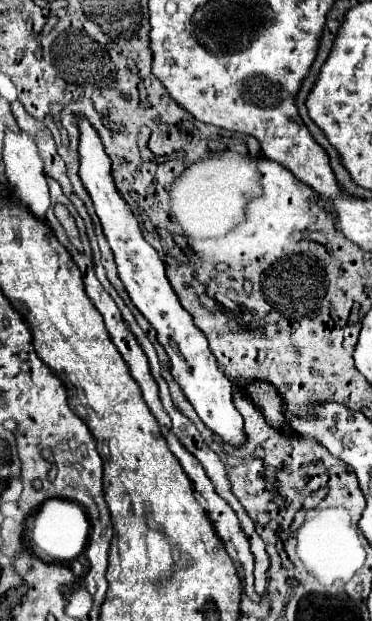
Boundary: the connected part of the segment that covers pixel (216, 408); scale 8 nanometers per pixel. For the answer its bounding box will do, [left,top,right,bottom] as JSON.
[79,121,245,445]

